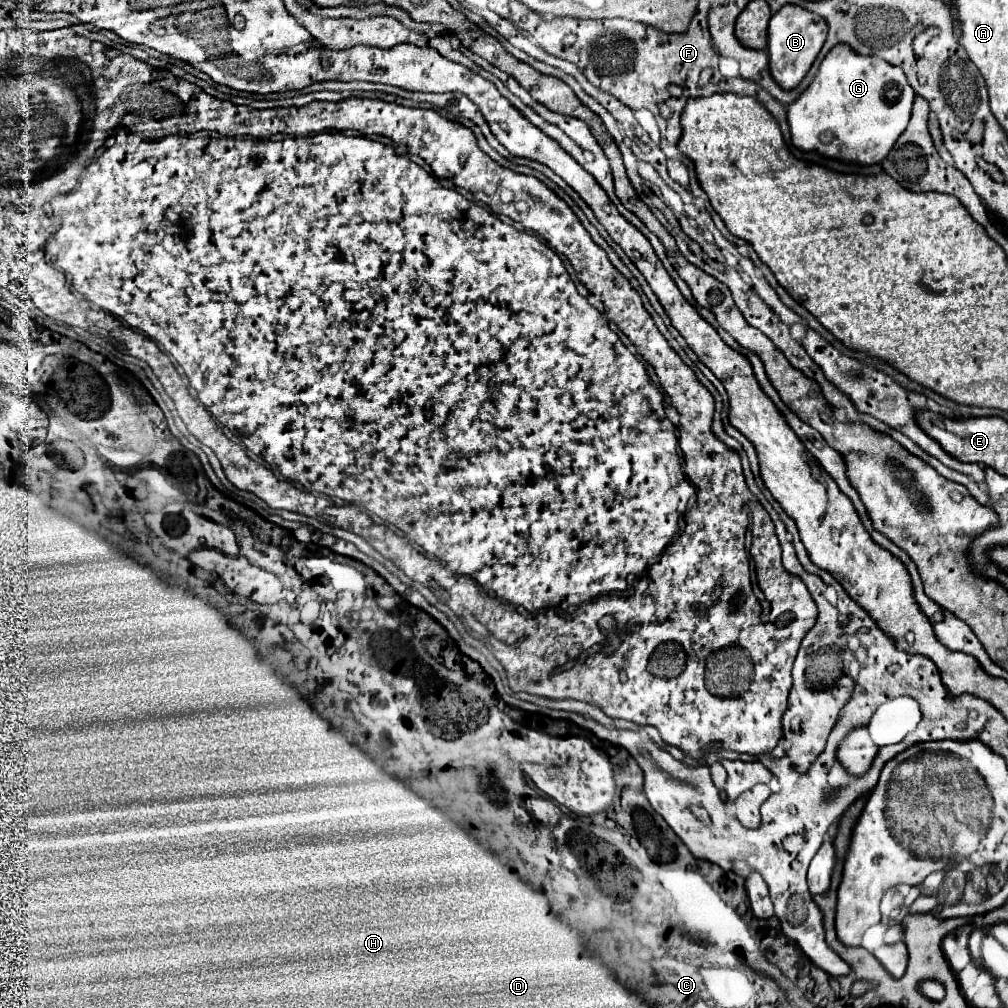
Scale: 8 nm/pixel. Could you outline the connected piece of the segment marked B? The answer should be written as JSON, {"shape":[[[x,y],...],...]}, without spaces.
{"shape":[[[785,5],[777,13],[773,13],[769,21],[769,69],[773,79],[783,89],[793,89],[801,83],[805,73],[809,71],[811,63],[815,61],[817,53],[823,47],[827,37],[827,23],[823,17],[799,7],[799,5]]]}

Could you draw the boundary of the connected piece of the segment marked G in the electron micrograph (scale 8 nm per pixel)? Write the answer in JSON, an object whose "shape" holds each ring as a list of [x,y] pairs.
{"shape":[[[835,45],[835,49],[831,49],[831,53],[827,53],[827,57],[821,61],[811,85],[787,107],[791,141],[803,151],[817,151],[825,157],[873,165],[887,157],[897,137],[907,127],[913,101],[915,91],[907,83],[903,69],[883,61],[881,57],[859,55],[849,45]]]}

